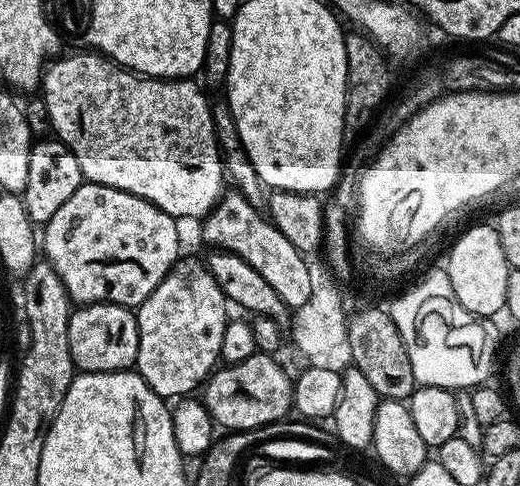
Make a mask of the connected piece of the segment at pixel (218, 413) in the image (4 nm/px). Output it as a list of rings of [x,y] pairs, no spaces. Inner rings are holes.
[[[256,353],[240,363],[220,366],[206,380],[201,398],[220,428],[227,427],[223,429],[228,432],[252,431],[254,427],[263,427],[266,423],[277,423],[288,418],[287,410],[290,412],[293,407],[293,379],[290,374],[287,376],[283,372],[282,365],[275,358],[271,353]]]

